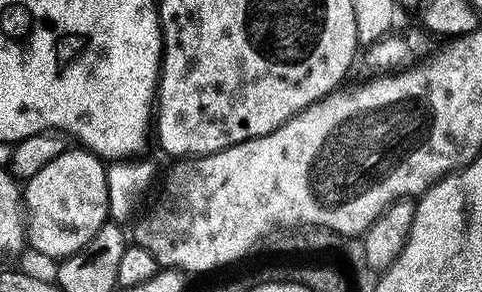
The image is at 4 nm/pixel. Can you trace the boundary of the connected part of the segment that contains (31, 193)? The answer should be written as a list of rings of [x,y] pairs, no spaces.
[[[67,149],[54,157],[28,177],[22,187],[27,246],[57,261],[82,249],[110,219],[105,160],[93,151],[75,150]]]

